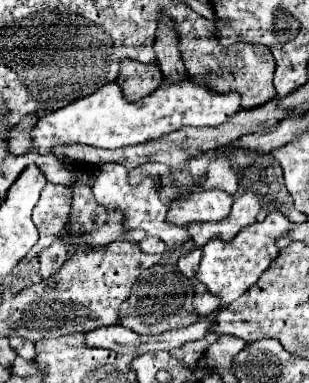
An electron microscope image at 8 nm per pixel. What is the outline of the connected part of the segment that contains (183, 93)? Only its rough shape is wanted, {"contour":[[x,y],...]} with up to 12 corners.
{"contour":[[118,83],[40,117],[34,149],[116,149],[220,125],[238,93],[162,83],[128,103]]}

